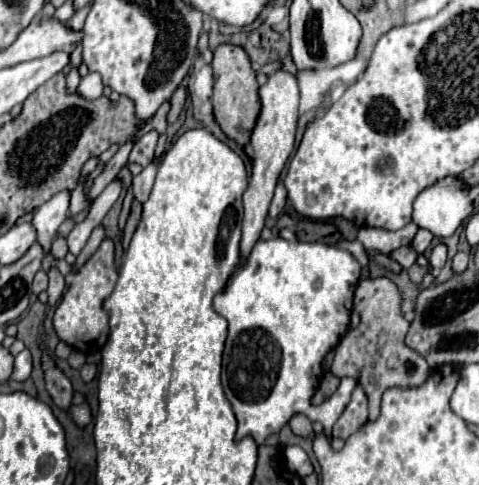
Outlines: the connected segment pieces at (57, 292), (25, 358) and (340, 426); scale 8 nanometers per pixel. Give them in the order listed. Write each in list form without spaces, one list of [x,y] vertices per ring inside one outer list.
[[[50,267],[50,287],[48,287],[48,305],[56,305],[64,291],[64,277],[56,267]]]
[[[24,349],[16,355],[14,359],[14,373],[12,373],[12,379],[16,381],[26,381],[32,373],[32,357],[30,357],[30,351]]]
[[[356,385],[350,403],[346,405],[344,413],[336,421],[332,429],[332,437],[348,439],[352,433],[356,433],[364,423],[368,421],[368,397],[364,393],[364,387]]]

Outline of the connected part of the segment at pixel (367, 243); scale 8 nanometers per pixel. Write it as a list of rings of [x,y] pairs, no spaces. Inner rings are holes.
[[[408,223],[408,225],[404,225],[398,231],[386,231],[386,229],[376,229],[376,227],[362,227],[358,231],[358,241],[364,245],[364,249],[392,253],[392,251],[396,251],[400,247],[410,245],[416,233],[418,233],[418,227],[414,223]]]

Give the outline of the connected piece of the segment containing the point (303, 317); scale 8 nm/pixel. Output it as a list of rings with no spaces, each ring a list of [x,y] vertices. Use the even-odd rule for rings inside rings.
[[[268,239],[268,241],[256,241],[252,247],[250,255],[238,263],[236,271],[230,275],[226,287],[214,297],[214,311],[220,313],[228,321],[228,339],[226,339],[226,349],[224,349],[224,359],[222,359],[222,387],[226,393],[226,399],[232,405],[232,411],[238,419],[238,431],[236,439],[242,439],[246,435],[254,437],[256,443],[264,443],[268,435],[278,433],[298,411],[304,411],[308,403],[312,401],[312,395],[322,379],[322,359],[324,355],[340,343],[344,333],[348,331],[350,323],[350,313],[352,313],[352,293],[354,287],[360,279],[360,263],[354,259],[354,255],[346,249],[338,249],[334,245],[326,243],[304,243],[304,241],[286,241],[286,239]]]

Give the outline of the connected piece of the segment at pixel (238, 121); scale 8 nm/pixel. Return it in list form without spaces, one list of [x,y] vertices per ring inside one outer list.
[[[218,45],[214,49],[214,57],[210,63],[214,71],[214,91],[212,91],[212,107],[214,117],[220,125],[220,129],[234,139],[238,145],[244,145],[250,141],[250,131],[256,123],[260,103],[258,103],[258,83],[256,73],[250,67],[250,59],[246,51],[238,45]]]

